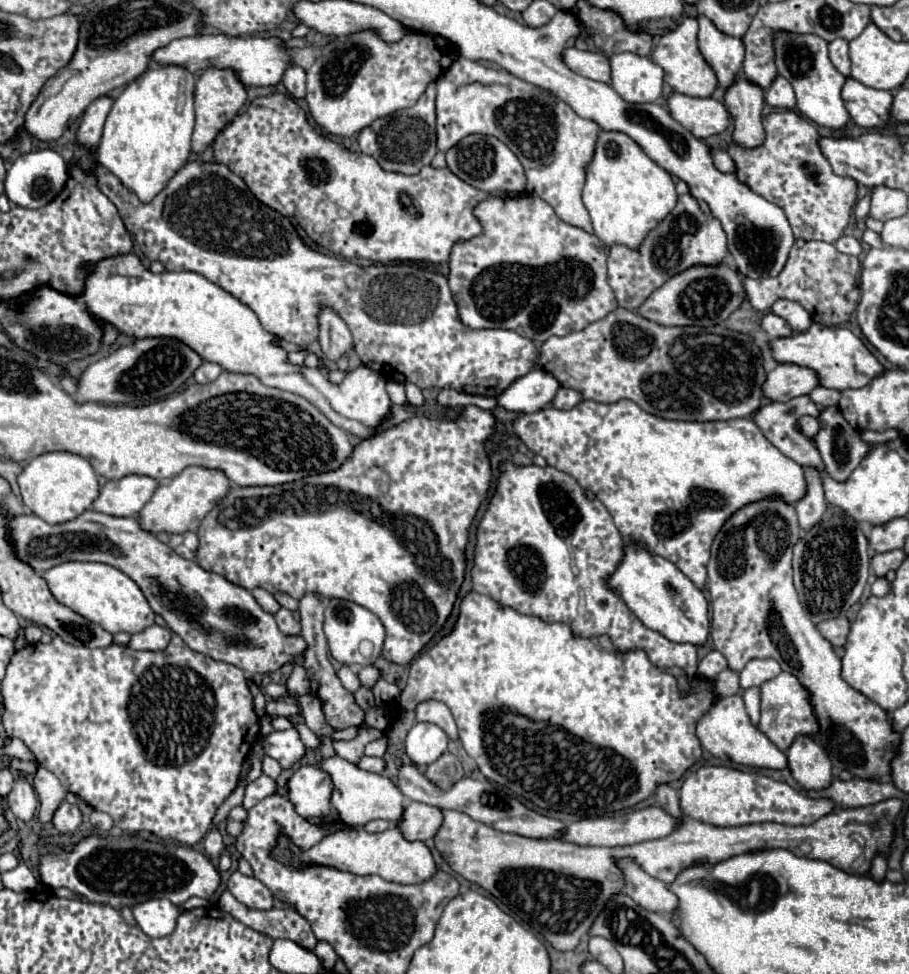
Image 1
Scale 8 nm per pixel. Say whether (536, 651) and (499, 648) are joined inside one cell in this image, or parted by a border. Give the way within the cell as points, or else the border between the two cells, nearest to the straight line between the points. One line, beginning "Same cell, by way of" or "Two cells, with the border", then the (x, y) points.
Same cell, by way of (513, 662)

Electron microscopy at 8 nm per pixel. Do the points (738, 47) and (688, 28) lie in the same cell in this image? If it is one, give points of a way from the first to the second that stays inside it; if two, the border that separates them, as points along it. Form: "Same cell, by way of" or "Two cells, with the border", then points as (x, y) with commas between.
Two cells, with the border (696, 16), (699, 24), (698, 46), (702, 56), (704, 56), (706, 62), (716, 73), (719, 85)

